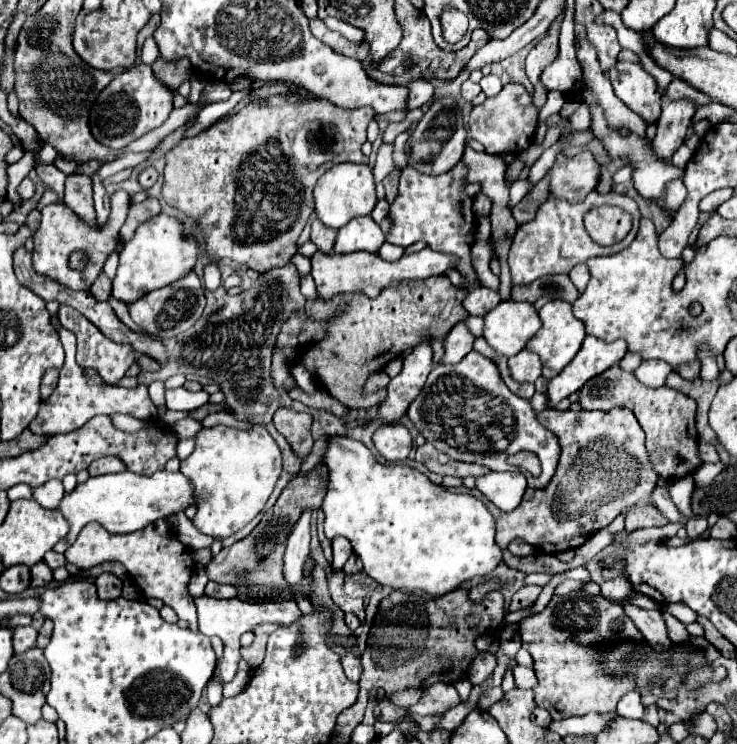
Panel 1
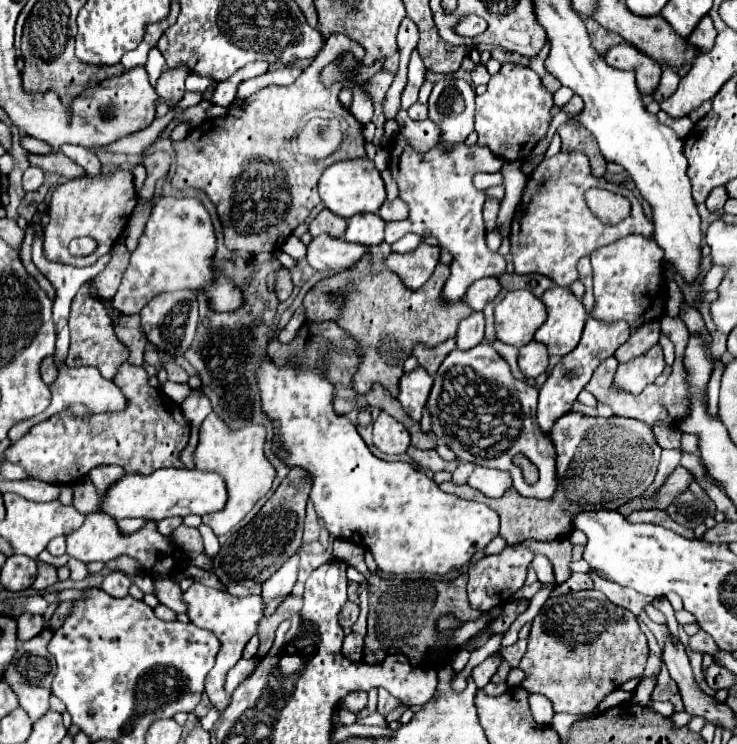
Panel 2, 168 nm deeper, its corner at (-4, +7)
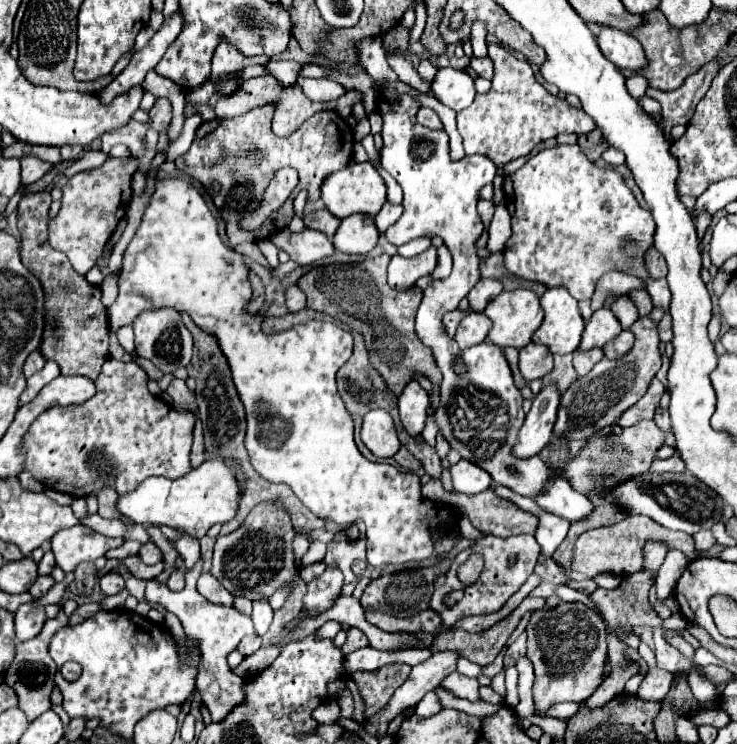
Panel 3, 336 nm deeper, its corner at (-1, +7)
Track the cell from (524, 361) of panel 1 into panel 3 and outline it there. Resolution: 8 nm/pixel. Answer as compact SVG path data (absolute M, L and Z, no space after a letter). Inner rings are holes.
M531 342L519 350L519 370L527 382L543 378L551 368L553 368L553 356L547 346Z

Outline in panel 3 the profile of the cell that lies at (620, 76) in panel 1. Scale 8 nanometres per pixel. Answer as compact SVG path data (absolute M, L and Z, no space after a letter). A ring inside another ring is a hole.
M601 28L597 36L597 44L603 56L611 60L617 68L639 72L649 64L645 52L641 50L641 44L631 34L621 34L619 30Z

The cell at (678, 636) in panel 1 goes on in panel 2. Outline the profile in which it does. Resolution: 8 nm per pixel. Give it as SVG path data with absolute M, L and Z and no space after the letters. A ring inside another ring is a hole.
M700 630L698 634L694 634L694 636L690 638L690 648L696 650L696 652L700 652L700 654L704 654L704 652L708 652L708 654L716 654L716 652L718 652L716 642L712 642L710 634L704 632L704 630Z

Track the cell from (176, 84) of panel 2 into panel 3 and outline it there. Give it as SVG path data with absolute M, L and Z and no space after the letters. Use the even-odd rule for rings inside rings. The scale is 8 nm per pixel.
M157 98L155 106L149 112L149 126L157 132L163 132L171 122L171 102L167 98Z

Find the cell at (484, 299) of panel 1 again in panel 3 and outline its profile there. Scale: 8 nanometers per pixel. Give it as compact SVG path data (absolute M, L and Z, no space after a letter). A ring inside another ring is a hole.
M481 278L473 288L471 292L467 294L467 300L471 304L471 310L473 312L483 312L485 306L497 296L501 294L503 286L499 280L489 280L489 278Z

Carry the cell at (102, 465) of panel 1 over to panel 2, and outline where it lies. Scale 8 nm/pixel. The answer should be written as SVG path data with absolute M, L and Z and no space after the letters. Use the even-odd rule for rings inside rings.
M98 466L90 472L90 480L96 486L98 494L104 494L104 490L112 486L112 482L118 482L122 476L124 470L120 466Z

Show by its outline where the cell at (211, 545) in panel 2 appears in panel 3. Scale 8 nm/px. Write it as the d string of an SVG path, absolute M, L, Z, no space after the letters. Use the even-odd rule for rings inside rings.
M199 558L194 568L186 573L186 584L181 592L169 590L167 584L159 582L157 578L147 580L145 598L147 598L147 602L155 602L155 604L163 606L165 610L173 612L181 620L185 634L189 638L197 638L201 642L203 658L201 658L199 676L197 676L197 692L203 698L203 706L209 710L211 720L219 722L221 718L225 718L225 714L229 714L229 710L233 710L233 706L243 702L243 688L241 688L243 678L231 672L231 668L227 664L227 654L237 648L241 638L245 638L247 634L255 634L255 628L253 628L251 616L239 612L233 606L213 604L205 596L199 594L196 584L201 575L202 566L203 558Z

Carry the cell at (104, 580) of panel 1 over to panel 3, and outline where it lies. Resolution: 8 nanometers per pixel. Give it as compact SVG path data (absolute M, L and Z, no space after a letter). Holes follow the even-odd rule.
M107 572L107 574L99 580L99 584L101 584L101 590L103 590L105 596L119 594L121 590L125 590L125 580L123 580L123 576L117 574L117 572Z

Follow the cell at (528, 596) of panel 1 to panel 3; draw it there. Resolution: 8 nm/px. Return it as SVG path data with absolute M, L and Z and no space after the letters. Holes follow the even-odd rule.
M527 596L507 618L499 620L489 630L483 630L477 634L471 634L465 630L447 630L433 638L433 644L429 650L431 652L457 652L475 664L487 666L489 662L495 660L499 650L507 644L507 638L517 628L521 616L525 612L542 609L545 604L544 598Z

